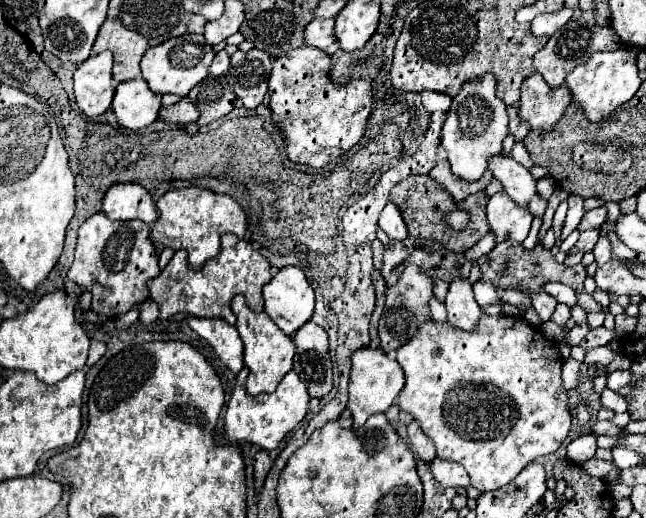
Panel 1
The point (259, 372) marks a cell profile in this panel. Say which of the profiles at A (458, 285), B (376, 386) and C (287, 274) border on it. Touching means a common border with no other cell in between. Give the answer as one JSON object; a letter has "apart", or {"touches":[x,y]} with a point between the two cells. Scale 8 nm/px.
{"A":"apart","B":"apart","C":{"touches":[276,324]}}

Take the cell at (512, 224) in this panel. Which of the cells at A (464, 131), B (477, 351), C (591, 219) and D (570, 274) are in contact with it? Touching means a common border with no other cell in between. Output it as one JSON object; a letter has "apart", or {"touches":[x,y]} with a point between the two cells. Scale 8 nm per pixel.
{"A":"apart","B":"apart","C":"apart","D":{"touches":[510,239]}}

